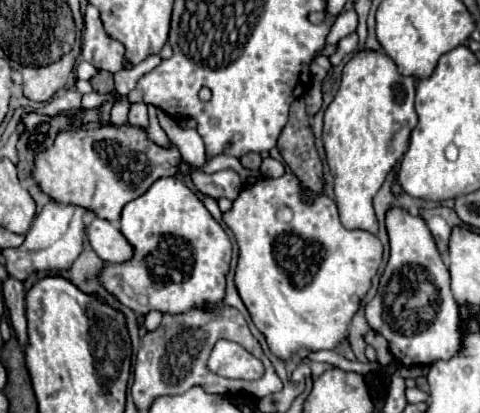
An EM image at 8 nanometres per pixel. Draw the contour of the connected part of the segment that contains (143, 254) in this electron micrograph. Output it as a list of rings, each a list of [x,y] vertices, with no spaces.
[[[161,178],[143,196],[131,200],[121,212],[121,232],[135,248],[133,258],[125,264],[107,264],[101,270],[103,286],[115,294],[121,304],[129,306],[137,314],[147,314],[153,308],[169,314],[181,314],[193,306],[221,306],[221,298],[225,296],[225,276],[231,262],[231,242],[219,222],[215,222],[203,202],[189,186],[183,184],[181,178]]]

